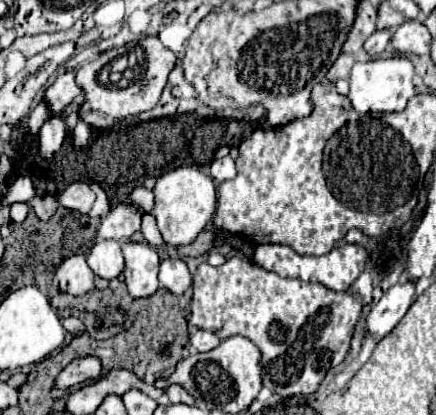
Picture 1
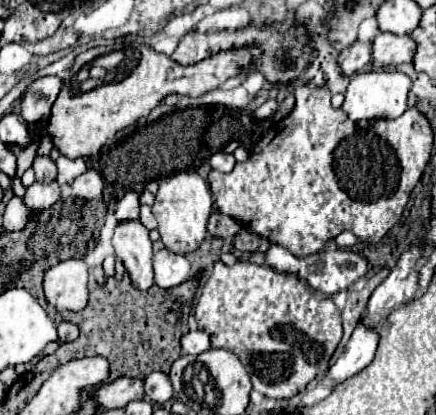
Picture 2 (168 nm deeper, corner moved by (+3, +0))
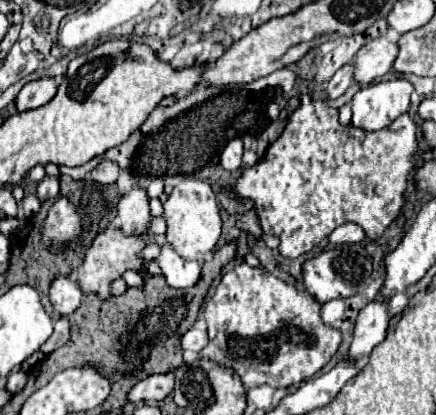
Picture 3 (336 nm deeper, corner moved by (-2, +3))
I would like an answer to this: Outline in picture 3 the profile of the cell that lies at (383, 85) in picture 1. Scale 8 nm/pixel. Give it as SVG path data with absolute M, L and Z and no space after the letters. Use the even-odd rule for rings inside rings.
M404 78L360 88L352 100L352 126L366 132L390 126L400 114L408 112L410 94L412 84Z

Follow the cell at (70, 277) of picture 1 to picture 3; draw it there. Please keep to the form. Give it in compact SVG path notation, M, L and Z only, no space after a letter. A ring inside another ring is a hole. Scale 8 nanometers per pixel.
M58 276L50 288L50 302L54 306L54 312L58 312L60 316L70 316L82 302L78 282L70 276Z

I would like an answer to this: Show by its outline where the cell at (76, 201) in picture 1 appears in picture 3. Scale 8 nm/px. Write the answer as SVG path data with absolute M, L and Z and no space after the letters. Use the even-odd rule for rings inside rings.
M102 160L92 172L90 172L90 178L94 182L100 182L100 184L112 184L116 182L118 178L118 172L120 172L120 166L112 160Z

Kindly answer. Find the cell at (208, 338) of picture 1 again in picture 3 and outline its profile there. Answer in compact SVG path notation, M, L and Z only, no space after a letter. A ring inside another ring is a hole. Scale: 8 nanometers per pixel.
M202 319L182 336L181 348L185 364L192 364L197 359L198 352L208 344L207 324Z

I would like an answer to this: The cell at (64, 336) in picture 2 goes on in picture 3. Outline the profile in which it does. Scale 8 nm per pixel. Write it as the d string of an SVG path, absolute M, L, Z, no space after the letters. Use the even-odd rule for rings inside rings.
M62 316L60 320L56 320L52 336L40 346L40 350L42 350L44 354L50 354L50 352L54 352L56 348L60 348L62 344L66 344L68 338L70 338L70 324L68 324L68 318Z

